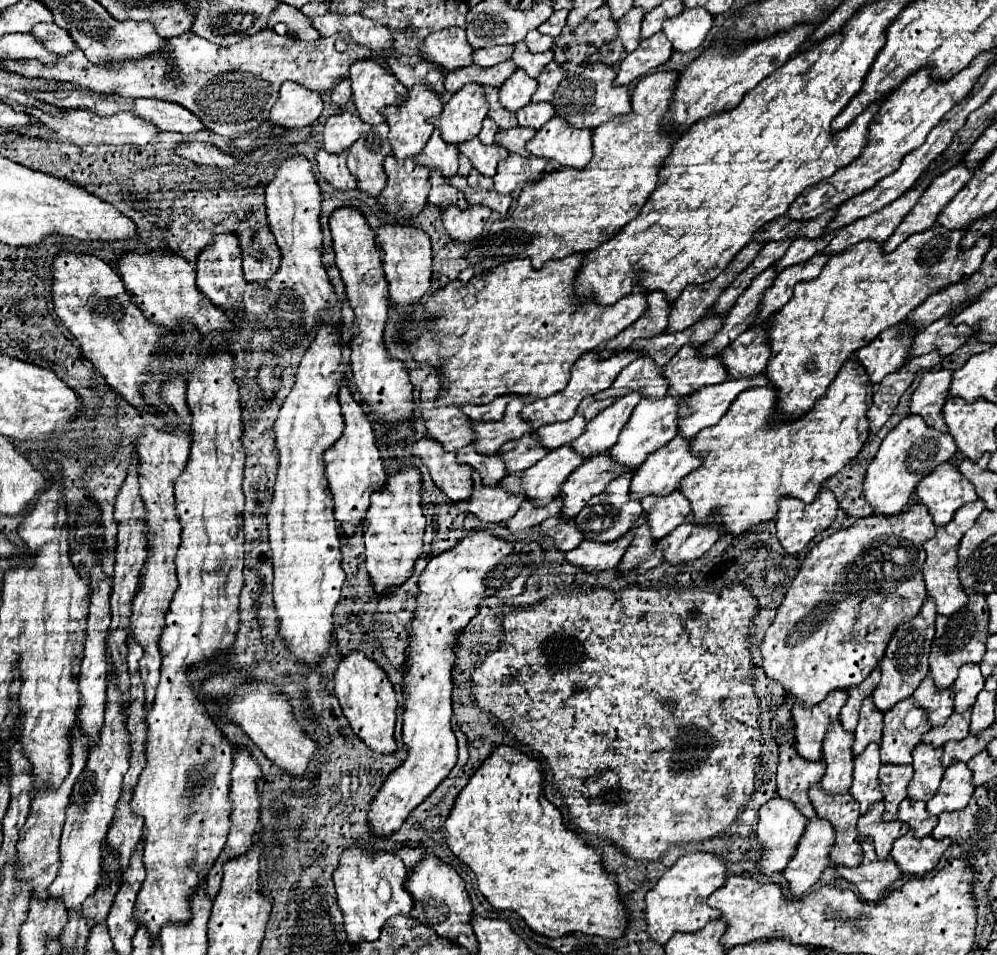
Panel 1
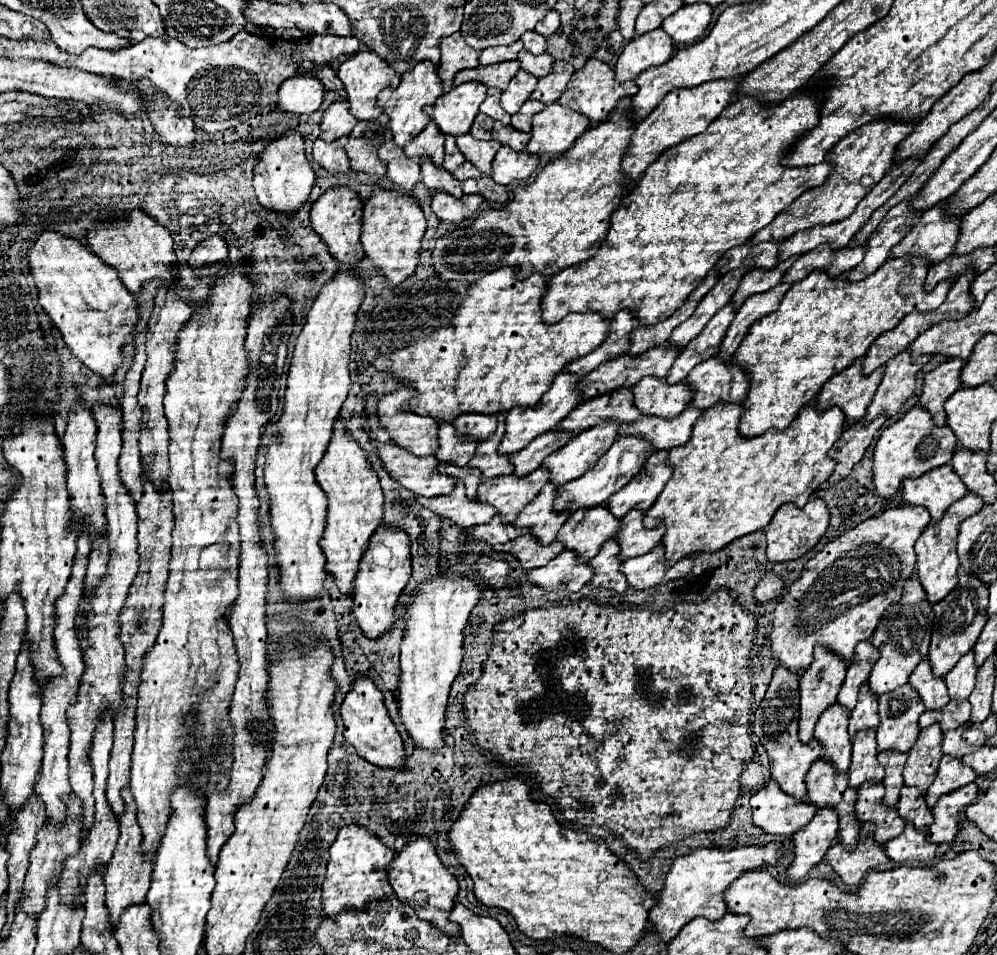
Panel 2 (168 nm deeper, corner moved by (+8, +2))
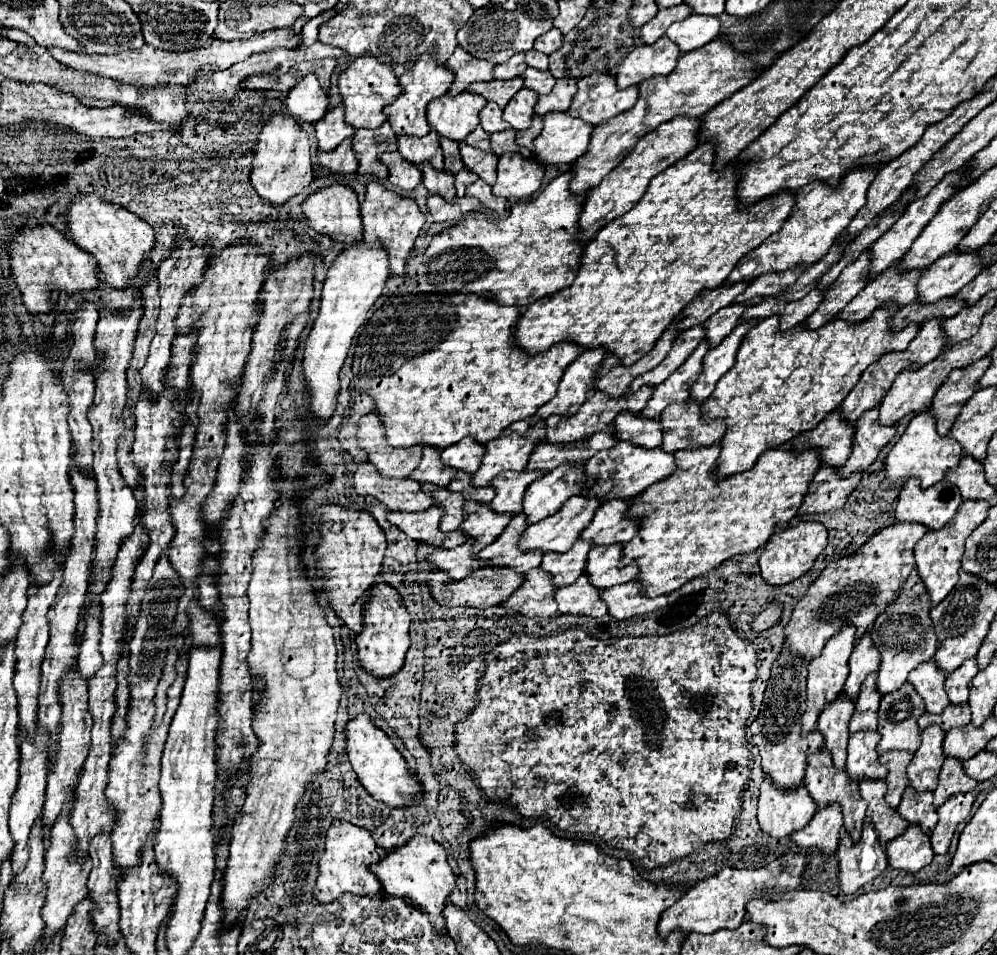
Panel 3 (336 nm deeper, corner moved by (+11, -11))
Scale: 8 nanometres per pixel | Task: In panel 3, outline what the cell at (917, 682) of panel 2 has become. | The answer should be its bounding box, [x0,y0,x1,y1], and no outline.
[908,660,950,714]

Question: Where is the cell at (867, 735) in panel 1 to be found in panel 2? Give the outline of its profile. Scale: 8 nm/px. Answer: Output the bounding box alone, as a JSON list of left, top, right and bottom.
[849,683,879,737]

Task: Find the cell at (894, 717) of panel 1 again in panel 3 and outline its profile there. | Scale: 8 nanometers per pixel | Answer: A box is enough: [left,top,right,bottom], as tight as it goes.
[878,682,924,752]

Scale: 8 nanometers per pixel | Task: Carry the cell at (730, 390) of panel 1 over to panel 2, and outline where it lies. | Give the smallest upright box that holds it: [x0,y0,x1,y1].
[621,405,703,451]

